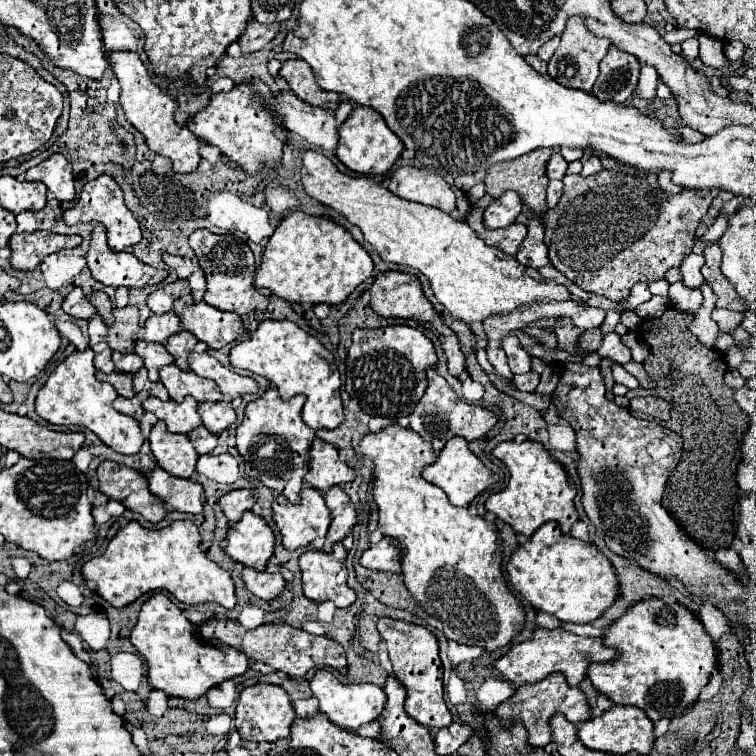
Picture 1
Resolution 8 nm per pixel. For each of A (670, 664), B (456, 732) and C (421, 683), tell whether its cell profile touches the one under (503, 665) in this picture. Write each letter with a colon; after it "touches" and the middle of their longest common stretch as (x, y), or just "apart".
A: touches (603, 662)
B: apart
C: apart

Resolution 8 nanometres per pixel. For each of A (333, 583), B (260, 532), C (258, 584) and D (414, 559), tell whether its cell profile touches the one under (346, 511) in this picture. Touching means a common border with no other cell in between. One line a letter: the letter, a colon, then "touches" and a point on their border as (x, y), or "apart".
A: touches (331, 547)
B: apart
C: apart
D: apart

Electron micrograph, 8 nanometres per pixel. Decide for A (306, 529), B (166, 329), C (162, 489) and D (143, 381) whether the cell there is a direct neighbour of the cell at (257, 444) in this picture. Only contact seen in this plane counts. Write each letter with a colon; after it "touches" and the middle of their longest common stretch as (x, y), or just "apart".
A: touches (289, 500)
B: apart
C: apart
D: apart

